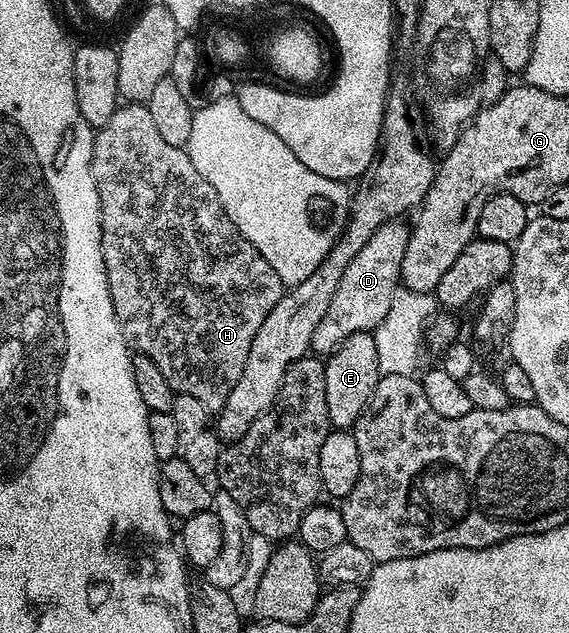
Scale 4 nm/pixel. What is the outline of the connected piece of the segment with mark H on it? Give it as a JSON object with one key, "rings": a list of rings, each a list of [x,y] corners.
{"rings":[[[139,102],[118,105],[111,120],[107,120],[107,124],[103,124],[96,131],[91,170],[101,201],[101,251],[107,272],[107,284],[111,292],[111,304],[115,308],[115,320],[123,332],[125,343],[129,345],[130,351],[147,356],[147,360],[158,366],[167,384],[171,384],[174,395],[195,396],[195,400],[199,400],[199,404],[206,406],[209,411],[221,411],[223,404],[227,404],[227,396],[231,396],[231,388],[239,384],[239,375],[243,373],[243,364],[247,364],[247,352],[251,352],[251,340],[255,340],[255,332],[259,332],[263,320],[267,320],[267,312],[271,312],[271,308],[279,304],[282,294],[286,293],[285,283],[279,280],[279,276],[275,276],[275,268],[271,268],[271,264],[263,260],[261,253],[241,235],[239,228],[231,224],[215,188],[211,188],[211,184],[207,184],[207,180],[199,176],[195,164],[191,164],[188,149],[167,144],[167,140],[159,136],[151,120],[148,105]]]}

